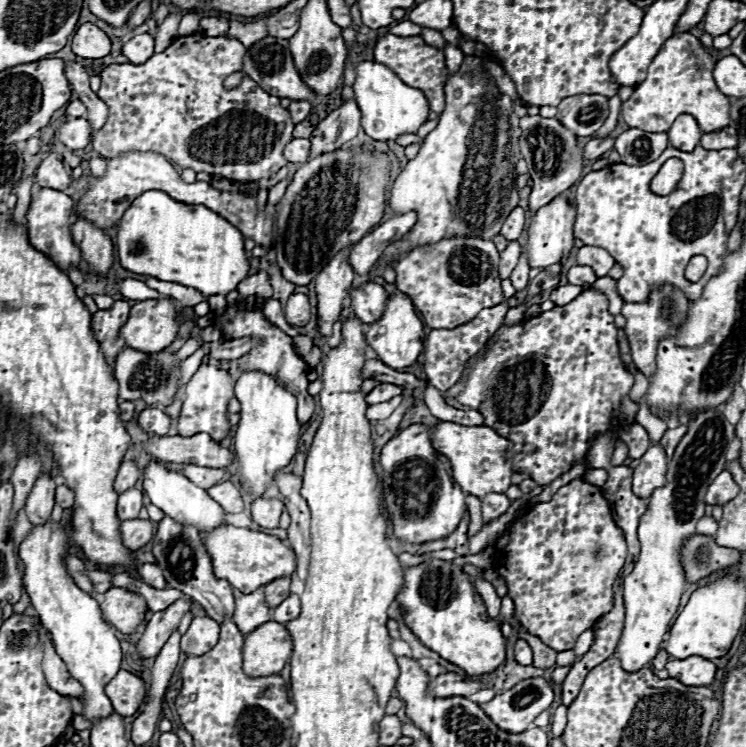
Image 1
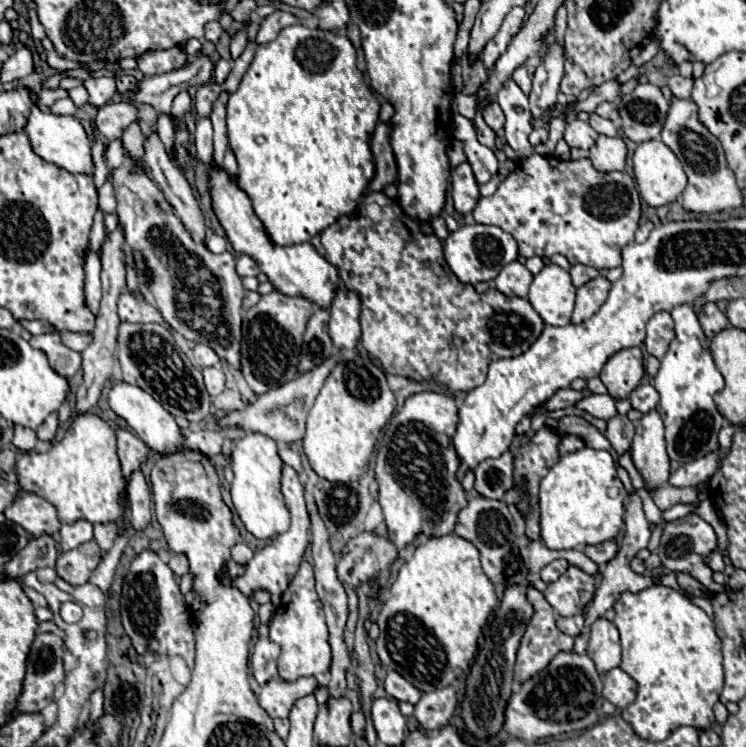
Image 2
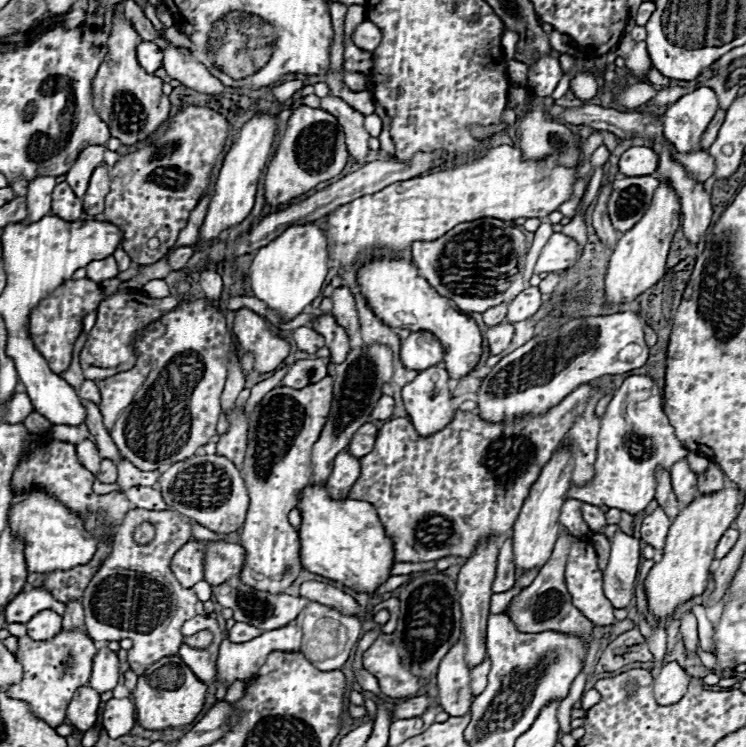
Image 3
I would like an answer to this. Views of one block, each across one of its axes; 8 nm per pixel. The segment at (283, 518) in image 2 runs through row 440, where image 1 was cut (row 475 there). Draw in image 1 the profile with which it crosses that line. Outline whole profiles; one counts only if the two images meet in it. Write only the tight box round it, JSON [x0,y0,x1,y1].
[234,372,300,498]

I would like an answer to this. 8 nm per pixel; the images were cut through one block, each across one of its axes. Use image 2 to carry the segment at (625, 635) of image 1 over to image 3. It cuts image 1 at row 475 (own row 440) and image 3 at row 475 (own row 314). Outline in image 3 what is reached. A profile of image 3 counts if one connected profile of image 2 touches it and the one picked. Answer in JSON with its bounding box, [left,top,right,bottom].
[670,458,698,504]

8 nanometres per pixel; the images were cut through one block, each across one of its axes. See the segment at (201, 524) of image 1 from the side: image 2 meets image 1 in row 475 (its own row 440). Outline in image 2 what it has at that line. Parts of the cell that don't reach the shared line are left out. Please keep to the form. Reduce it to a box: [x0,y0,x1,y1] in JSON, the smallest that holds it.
[108,380,184,452]

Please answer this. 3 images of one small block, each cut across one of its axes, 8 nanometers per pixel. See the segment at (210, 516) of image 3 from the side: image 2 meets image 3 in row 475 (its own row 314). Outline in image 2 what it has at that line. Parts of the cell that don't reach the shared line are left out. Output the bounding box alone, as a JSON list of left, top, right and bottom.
[110,166,244,366]

